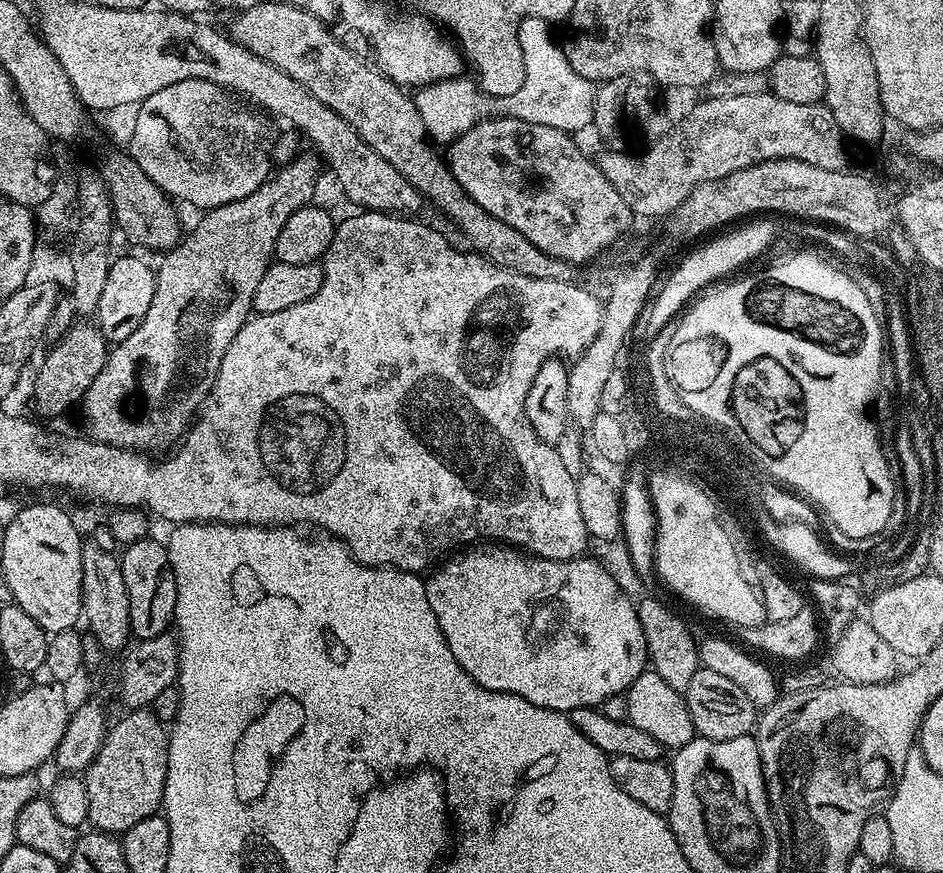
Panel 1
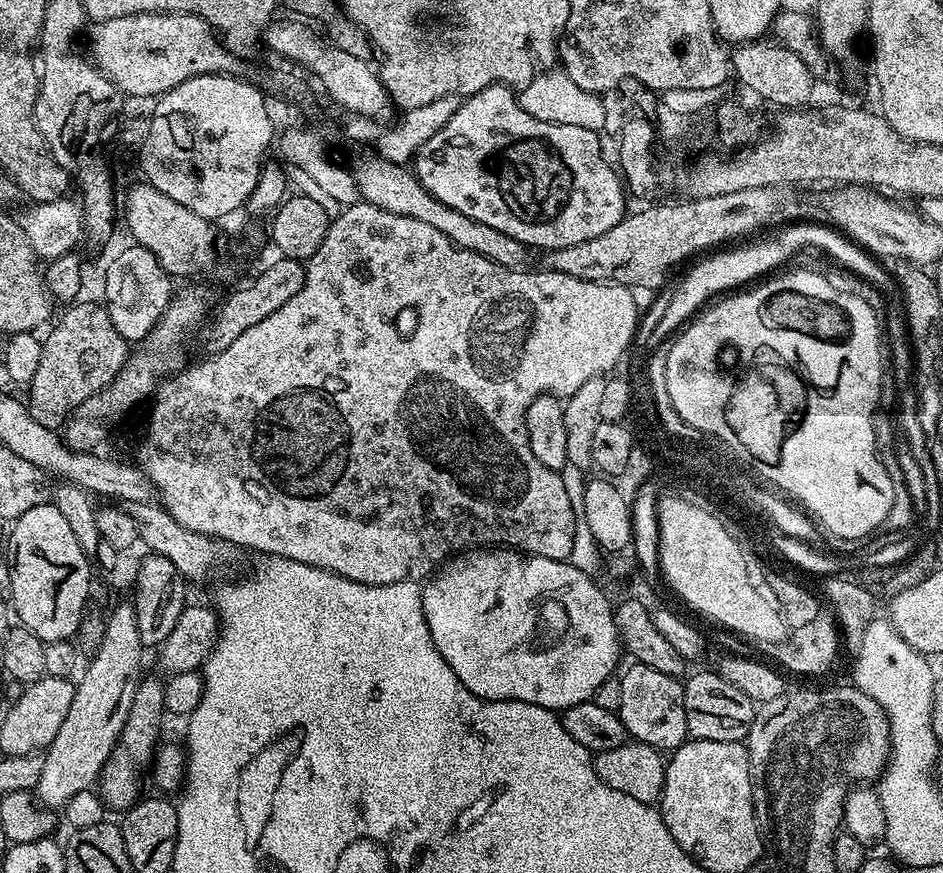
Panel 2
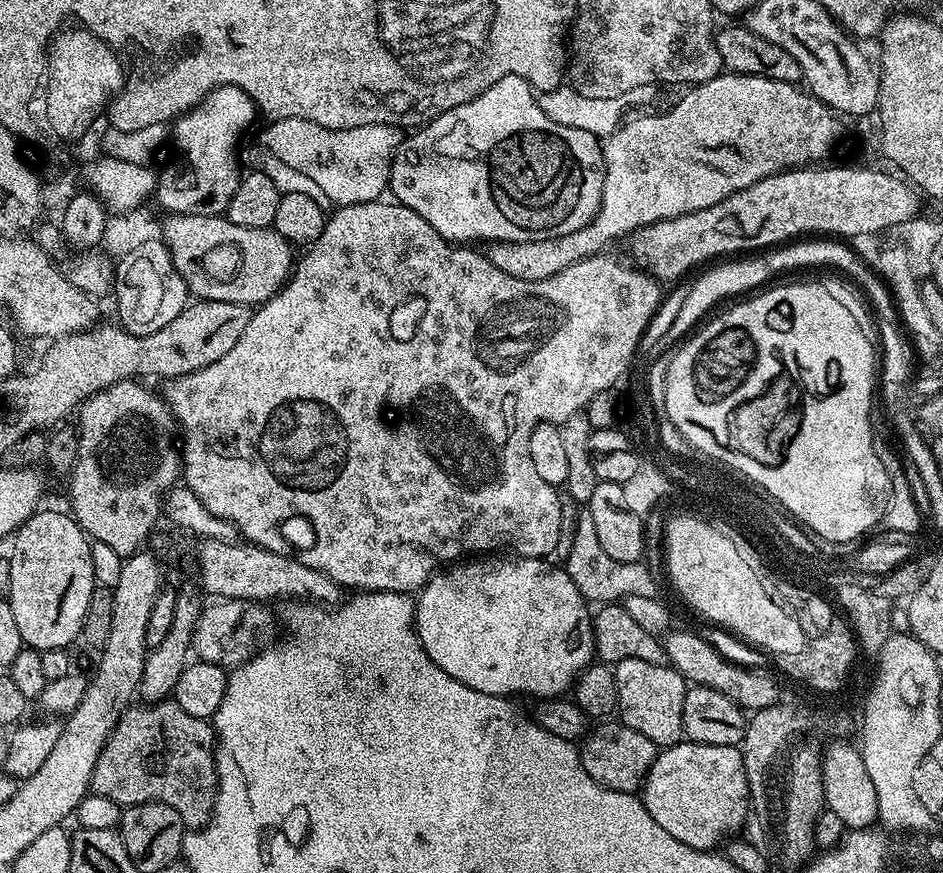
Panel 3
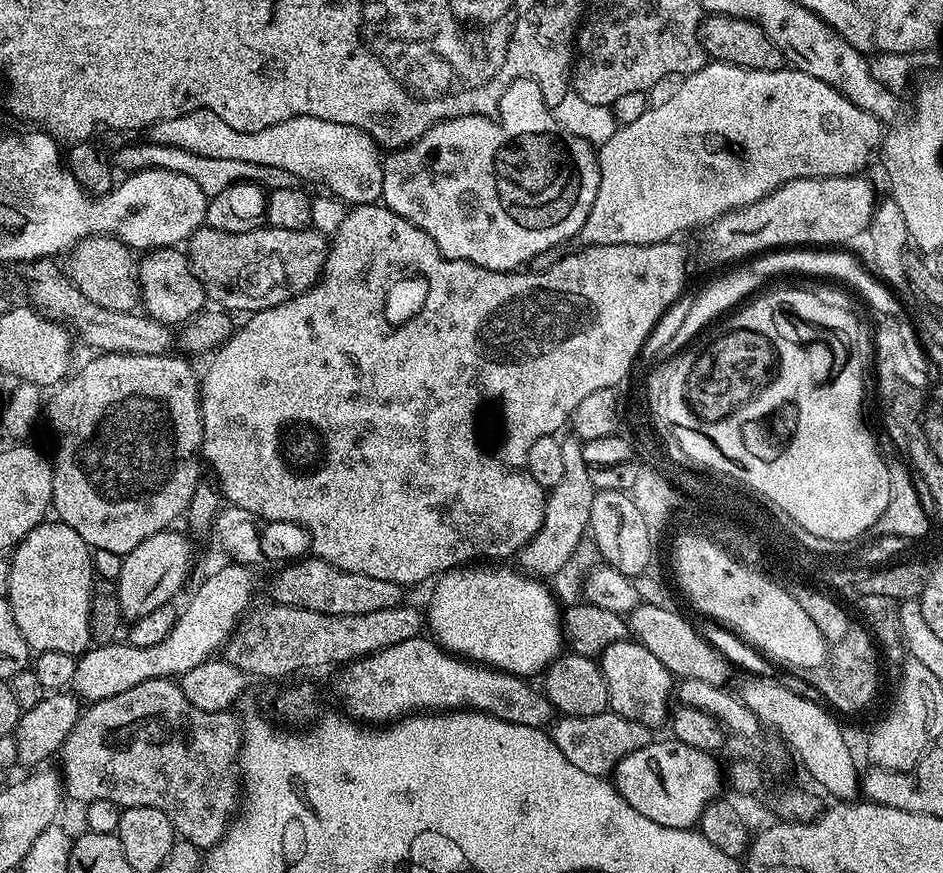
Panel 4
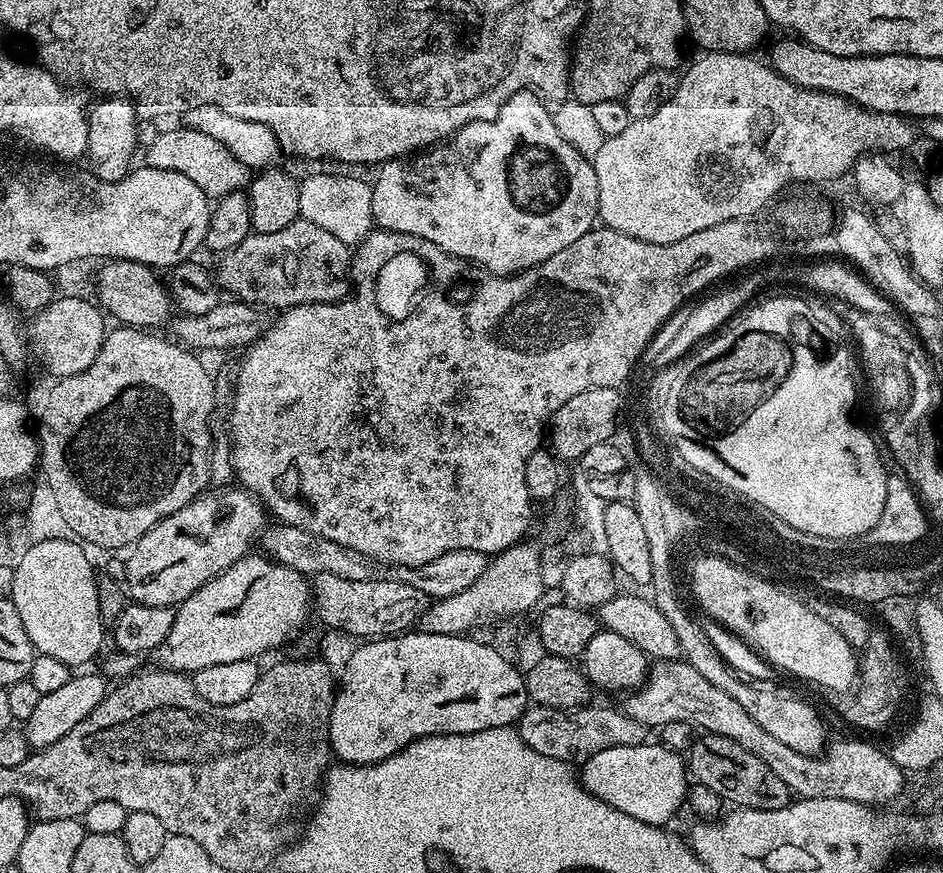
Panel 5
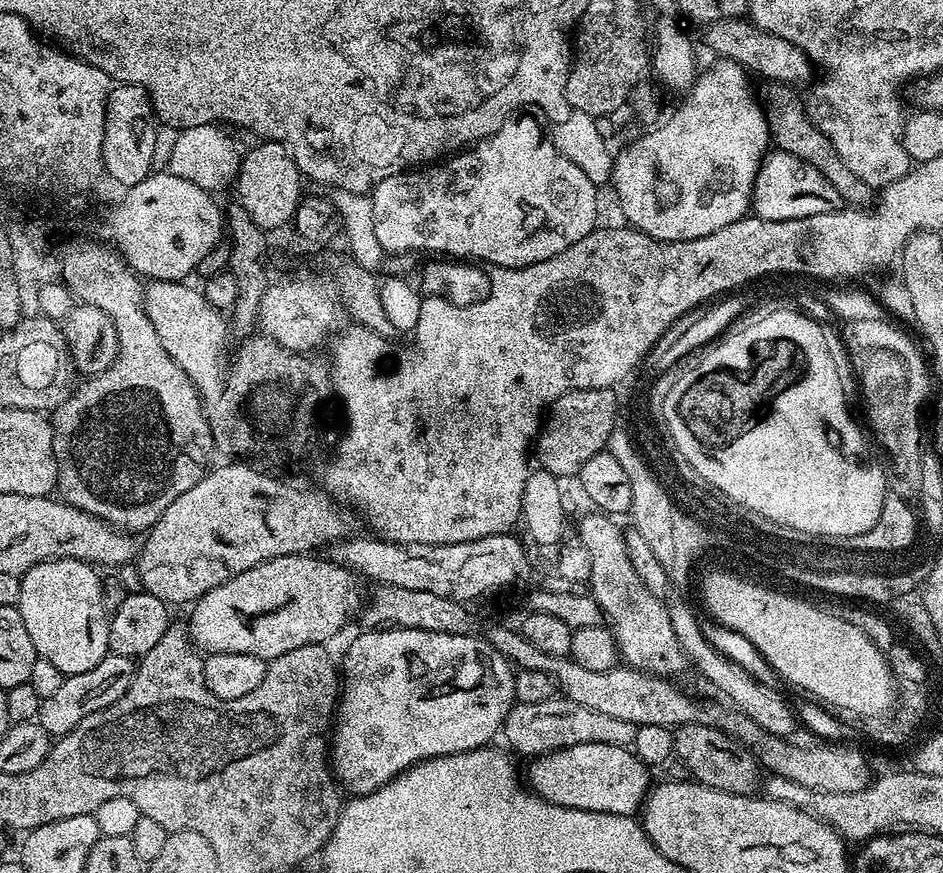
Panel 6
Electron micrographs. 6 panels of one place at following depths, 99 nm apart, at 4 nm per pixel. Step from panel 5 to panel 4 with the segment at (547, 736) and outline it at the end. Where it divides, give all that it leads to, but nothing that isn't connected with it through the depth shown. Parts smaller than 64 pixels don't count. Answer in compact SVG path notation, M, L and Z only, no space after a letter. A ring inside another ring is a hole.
M611 710L590 717L561 715L551 725L550 735L558 750L562 750L562 754L566 754L567 760L578 766L578 770L586 770L586 774L603 777L615 773L616 764L622 762L626 754L653 743L654 740L653 729L647 728L642 722L622 718Z

